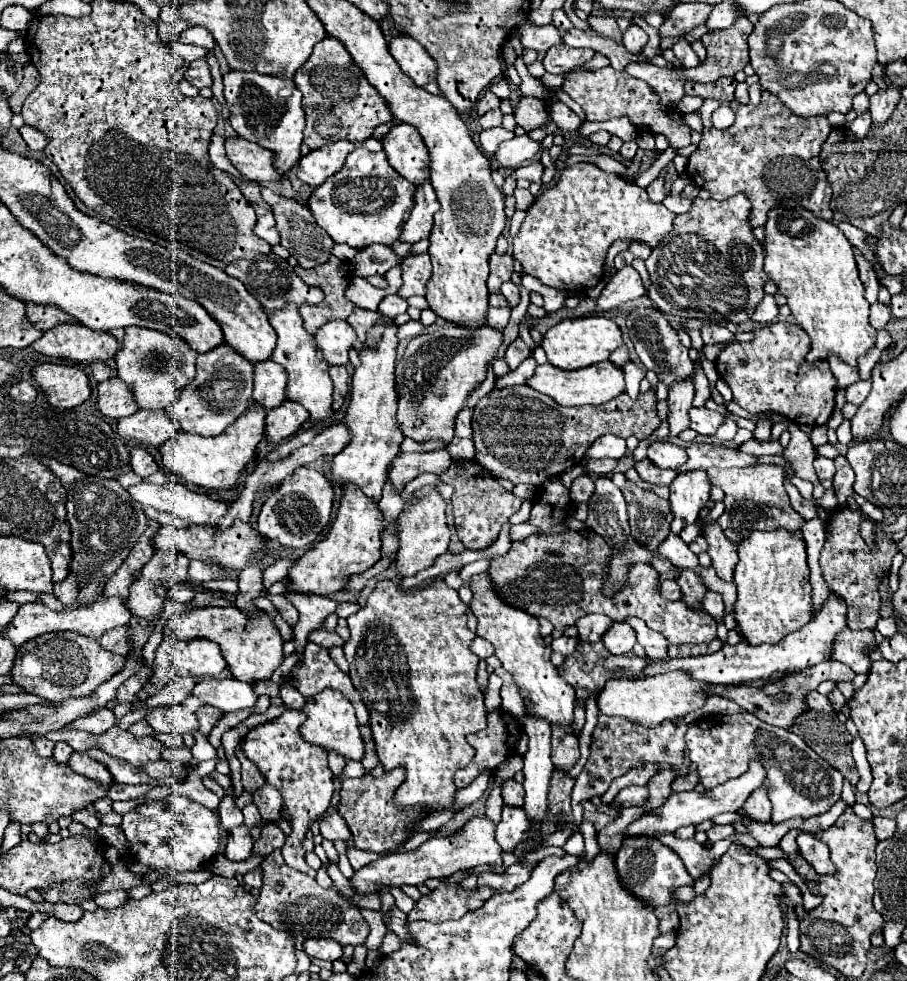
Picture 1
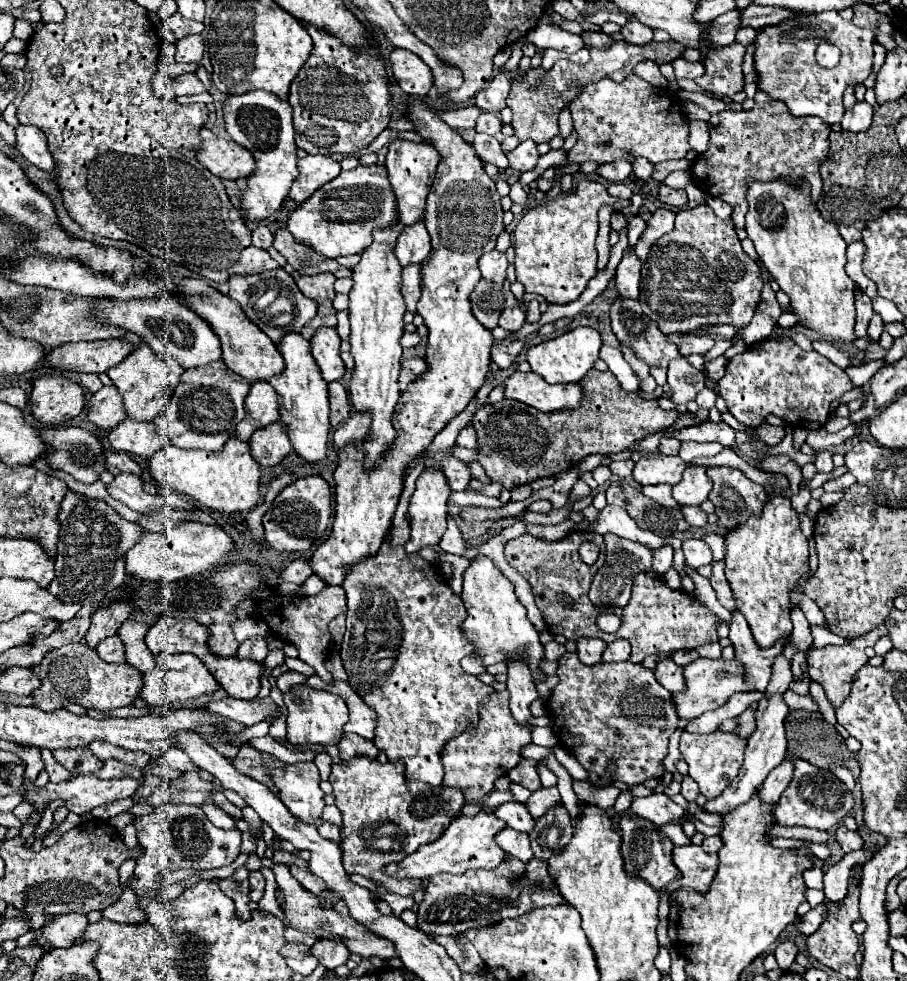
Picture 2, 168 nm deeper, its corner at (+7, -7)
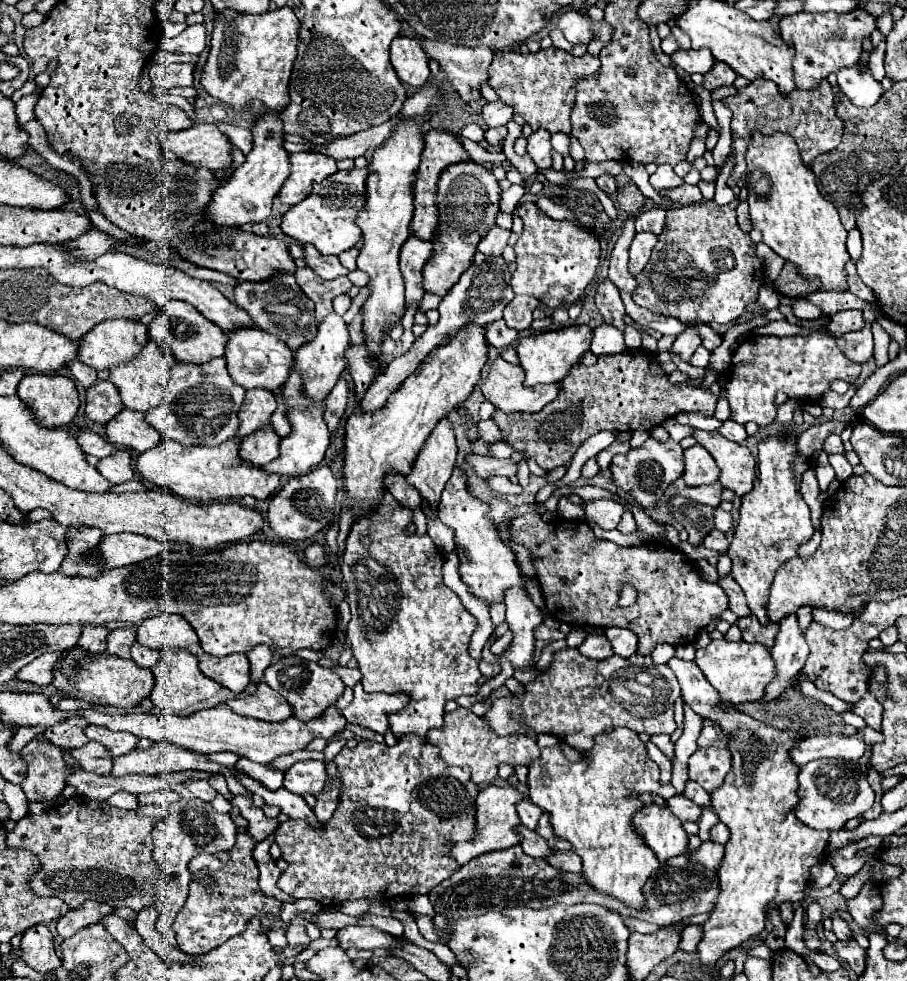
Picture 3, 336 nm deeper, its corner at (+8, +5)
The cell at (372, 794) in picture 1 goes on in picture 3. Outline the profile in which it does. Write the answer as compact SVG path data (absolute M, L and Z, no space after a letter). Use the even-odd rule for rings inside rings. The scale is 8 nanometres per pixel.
M414 734L402 736L400 742L392 748L386 746L386 744L370 742L370 740L362 740L354 748L344 746L340 750L340 754L334 758L334 762L338 764L338 772L340 772L344 790L342 790L342 798L340 798L340 804L338 804L334 816L332 816L332 820L322 822L322 832L314 832L314 828L310 828L310 824L306 824L306 820L288 820L288 822L280 824L278 830L276 830L274 842L280 846L282 858L288 862L288 868L282 872L282 876L278 880L280 890L284 890L286 894L290 894L294 898L312 898L320 906L330 908L330 906L336 906L344 900L368 898L372 902L388 902L390 898L396 898L396 896L412 898L412 896L418 896L418 894L428 894L436 884L440 884L442 880L450 878L452 872L456 872L456 868L460 864L450 856L450 850L446 848L446 844L456 844L458 840L470 840L470 836L474 836L474 800L476 800L480 790L478 790L478 784L474 784L470 780L470 768L448 766L444 760L440 760L438 748L434 748L434 744L428 744L424 738L418 738Z

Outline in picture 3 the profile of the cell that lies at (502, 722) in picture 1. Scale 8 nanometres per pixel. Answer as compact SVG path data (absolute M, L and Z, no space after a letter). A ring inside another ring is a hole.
M456 708L454 712L444 714L444 726L434 728L426 734L426 740L440 748L440 758L448 766L470 766L472 768L472 780L476 784L492 784L496 780L498 766L502 762L508 762L512 766L530 766L534 758L540 756L540 748L536 746L534 734L512 734L512 736L494 736L490 726L476 716L470 708Z

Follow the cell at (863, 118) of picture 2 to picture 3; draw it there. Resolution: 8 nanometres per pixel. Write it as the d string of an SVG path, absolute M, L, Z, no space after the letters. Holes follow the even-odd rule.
M874 46L870 50L862 50L862 56L858 64L854 64L854 68L842 68L842 72L838 72L838 86L852 104L862 108L874 106L876 100L880 100L880 96L884 94L882 84L872 76L868 68L868 58L872 52Z

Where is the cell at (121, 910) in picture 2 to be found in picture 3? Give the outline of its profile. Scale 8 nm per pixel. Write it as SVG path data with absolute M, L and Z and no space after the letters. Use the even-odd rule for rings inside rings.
M152 906L140 910L138 912L138 918L136 918L136 932L138 934L144 934L144 942L148 938L152 938L152 944L154 944L152 948L154 950L156 950L156 944L162 944L161 936L155 928L156 918L158 918L158 910L152 908Z

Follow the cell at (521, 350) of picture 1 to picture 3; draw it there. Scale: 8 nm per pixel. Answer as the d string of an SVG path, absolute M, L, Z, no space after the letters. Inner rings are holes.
M496 320L494 324L488 324L486 326L486 342L494 348L508 348L510 344L514 344L514 340L518 338L518 332L508 328L504 320Z

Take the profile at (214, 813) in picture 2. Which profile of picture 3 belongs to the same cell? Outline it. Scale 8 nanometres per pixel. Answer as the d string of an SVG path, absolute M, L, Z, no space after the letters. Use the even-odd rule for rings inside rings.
M206 780L188 782L188 786L186 786L186 788L192 792L192 796L196 796L196 798L200 798L200 800L204 800L204 802L214 800L214 796L216 796L216 790L214 790Z

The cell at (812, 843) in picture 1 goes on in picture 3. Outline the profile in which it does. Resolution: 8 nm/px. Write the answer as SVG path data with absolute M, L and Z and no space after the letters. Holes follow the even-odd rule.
M832 916L832 926L834 926L834 934L838 940L850 940L852 938L848 924L840 916Z

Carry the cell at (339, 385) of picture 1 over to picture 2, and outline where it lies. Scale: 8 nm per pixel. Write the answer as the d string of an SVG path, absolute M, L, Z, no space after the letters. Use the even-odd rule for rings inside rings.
M329 382L329 404L331 404L331 426L337 428L351 416L351 402L341 382Z

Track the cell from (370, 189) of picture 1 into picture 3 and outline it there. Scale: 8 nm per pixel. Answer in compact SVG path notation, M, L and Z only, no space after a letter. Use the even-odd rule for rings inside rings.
M352 168L340 170L334 176L322 180L320 184L314 184L312 194L284 214L280 224L282 232L300 244L312 244L322 254L340 254L352 248L360 238L356 218L358 210L366 202L366 178L368 168Z

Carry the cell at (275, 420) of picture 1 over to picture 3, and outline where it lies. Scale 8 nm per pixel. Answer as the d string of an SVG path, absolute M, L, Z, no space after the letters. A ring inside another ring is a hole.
M262 428L254 432L254 436L246 436L240 440L240 458L254 466L264 466L278 456L280 438L272 428Z

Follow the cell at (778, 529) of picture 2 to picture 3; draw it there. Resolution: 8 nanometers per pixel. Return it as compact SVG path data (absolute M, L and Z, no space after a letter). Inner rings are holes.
M768 436L758 446L758 476L754 488L742 496L740 520L734 528L728 556L732 558L732 578L742 586L748 608L762 624L768 624L764 604L776 570L798 556L798 546L814 534L810 508L800 494L802 474L812 466L812 458L798 454L796 436Z

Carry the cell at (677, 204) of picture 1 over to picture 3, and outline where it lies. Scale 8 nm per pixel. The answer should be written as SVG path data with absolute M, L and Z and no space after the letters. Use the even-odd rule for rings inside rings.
M654 208L654 210L642 212L636 218L636 232L660 234L664 230L664 222L666 222L666 210L664 208Z

